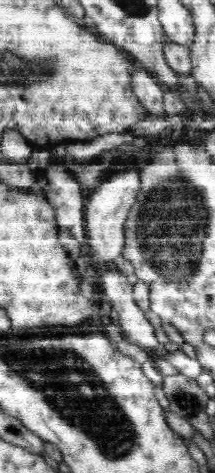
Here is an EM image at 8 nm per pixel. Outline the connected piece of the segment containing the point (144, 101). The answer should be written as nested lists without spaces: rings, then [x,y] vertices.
[[[135,67],[131,74],[131,88],[138,101],[153,116],[166,116],[164,112],[164,89],[151,72]]]

